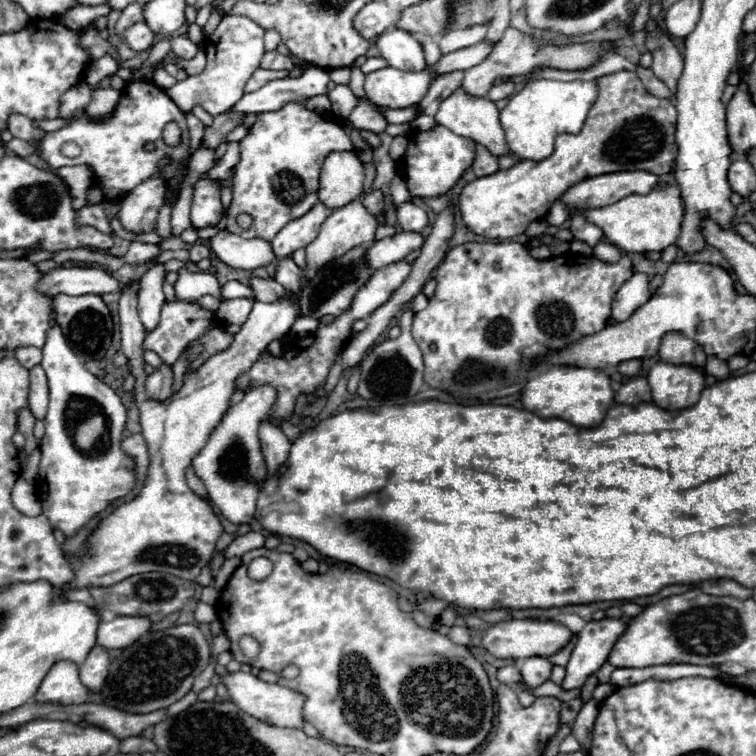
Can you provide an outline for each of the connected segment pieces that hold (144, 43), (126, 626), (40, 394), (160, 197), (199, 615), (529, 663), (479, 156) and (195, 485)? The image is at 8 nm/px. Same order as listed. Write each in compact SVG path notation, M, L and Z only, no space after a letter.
M138 22L138 24L130 26L130 28L124 32L122 40L124 40L132 50L142 52L142 50L152 48L152 44L154 44L154 36L156 36L156 34L148 28L148 24Z
M116 616L98 626L98 644L104 648L128 648L152 628L144 616Z
M40 366L30 370L30 410L38 420L44 420L48 410L48 380Z
M156 172L120 202L120 222L130 232L152 232L156 228L156 216L166 200L168 180L162 172Z
M198 602L196 604L196 610L194 610L194 616L196 616L198 622L210 624L212 620L216 620L216 610L214 610L214 606L208 606L204 602Z
M532 656L532 658L526 658L522 662L522 682L530 688L536 688L540 684L544 684L546 680L550 680L550 674L552 674L552 662L548 658L542 658L542 656Z
M476 146L476 160L472 164L472 170L476 176L488 176L498 172L498 158L492 156L484 146Z
M192 466L188 468L188 476L186 476L186 482L188 482L188 486L198 494L198 496L202 496L202 498L208 498L206 496L206 490L204 490L204 484L200 482L200 478L194 474L194 470L192 470Z

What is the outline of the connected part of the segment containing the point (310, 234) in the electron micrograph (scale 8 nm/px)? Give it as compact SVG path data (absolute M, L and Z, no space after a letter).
M316 204L308 214L304 214L302 218L296 218L292 222L288 222L278 234L276 238L270 242L272 250L278 258L282 256L290 256L294 250L298 248L306 248L316 236L318 230L322 226L322 222L330 216L330 210L324 204Z

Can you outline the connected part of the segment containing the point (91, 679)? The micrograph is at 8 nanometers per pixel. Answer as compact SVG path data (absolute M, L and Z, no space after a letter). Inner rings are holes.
M96 646L84 664L80 664L80 680L82 684L90 690L90 692L100 692L102 684L108 676L108 668L110 668L110 656L104 648Z

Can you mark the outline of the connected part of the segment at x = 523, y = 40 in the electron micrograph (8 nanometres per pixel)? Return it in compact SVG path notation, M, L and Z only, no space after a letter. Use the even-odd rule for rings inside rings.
M510 26L504 32L502 40L496 42L492 54L482 64L478 64L478 66L474 66L474 68L464 72L462 88L470 96L484 96L486 98L496 80L524 76L524 74L530 74L532 68L582 70L582 68L588 68L588 66L596 64L598 58L600 58L600 44L572 44L572 46L562 46L562 48L558 48L558 46L540 46L540 44L532 42L532 38L524 36L522 32L518 32L516 28Z

